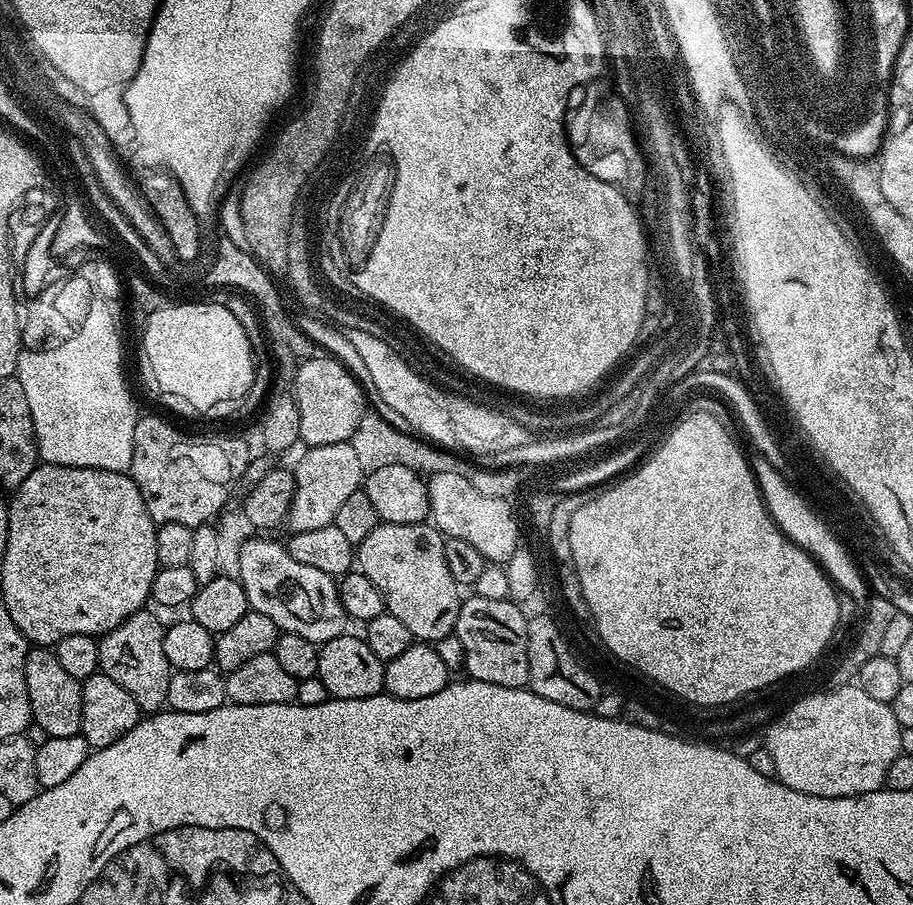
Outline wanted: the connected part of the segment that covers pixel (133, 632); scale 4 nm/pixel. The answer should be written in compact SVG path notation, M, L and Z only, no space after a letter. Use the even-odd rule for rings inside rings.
M141 610L130 614L130 618L122 621L117 628L104 633L99 641L99 671L105 672L110 678L114 678L114 682L118 682L118 686L122 686L122 690L126 690L126 694L130 694L130 698L134 698L134 702L138 702L141 713L155 714L167 705L167 691L174 669L172 669L166 658L166 649L162 647L166 627L165 621L160 621L154 613L148 611Z

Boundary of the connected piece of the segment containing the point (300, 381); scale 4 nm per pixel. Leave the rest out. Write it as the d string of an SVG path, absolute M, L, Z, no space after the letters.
M332 354L301 360L297 368L300 369L296 372L294 395L300 419L300 440L306 442L308 448L351 441L366 411L364 392L351 376L353 373Z

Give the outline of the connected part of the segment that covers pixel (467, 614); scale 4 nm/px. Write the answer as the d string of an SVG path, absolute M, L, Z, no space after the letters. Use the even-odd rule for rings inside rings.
M472 594L460 606L455 636L462 642L464 651L463 671L478 682L490 682L494 686L522 688L527 685L530 674L528 661L529 617L519 603L511 599L493 602Z

